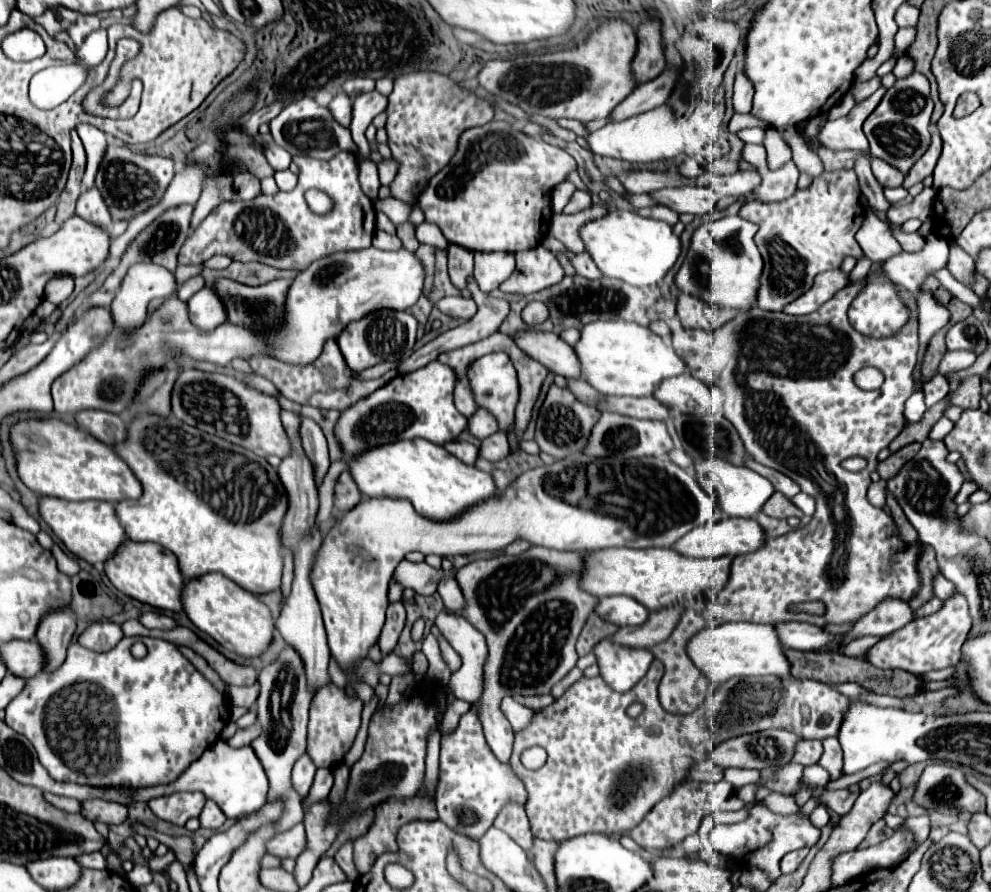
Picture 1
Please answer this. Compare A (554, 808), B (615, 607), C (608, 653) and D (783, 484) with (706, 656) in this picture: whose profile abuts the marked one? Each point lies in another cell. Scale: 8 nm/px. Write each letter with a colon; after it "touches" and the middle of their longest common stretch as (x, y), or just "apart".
A: touches (756, 676)
B: apart
C: apart
D: apart

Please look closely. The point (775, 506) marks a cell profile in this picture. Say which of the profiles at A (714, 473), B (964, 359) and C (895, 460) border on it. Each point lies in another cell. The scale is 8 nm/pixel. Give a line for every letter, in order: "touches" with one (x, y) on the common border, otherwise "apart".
A: touches (767, 501)
B: apart
C: apart

